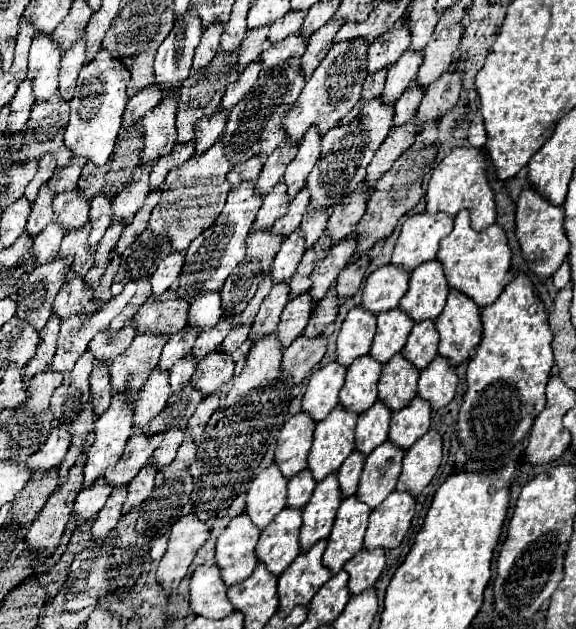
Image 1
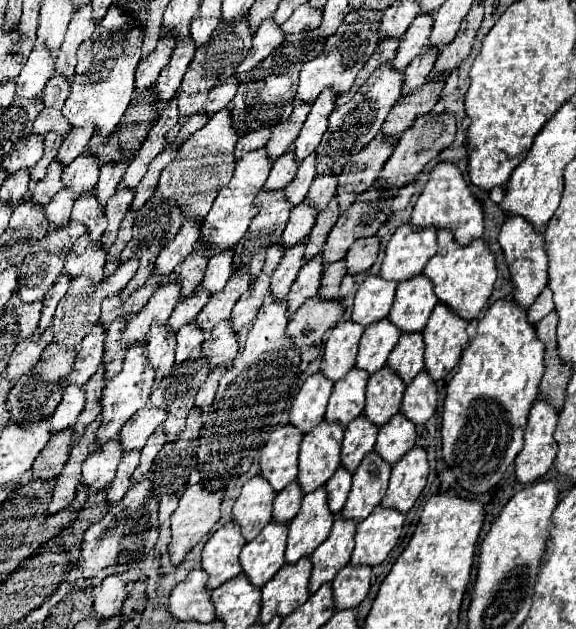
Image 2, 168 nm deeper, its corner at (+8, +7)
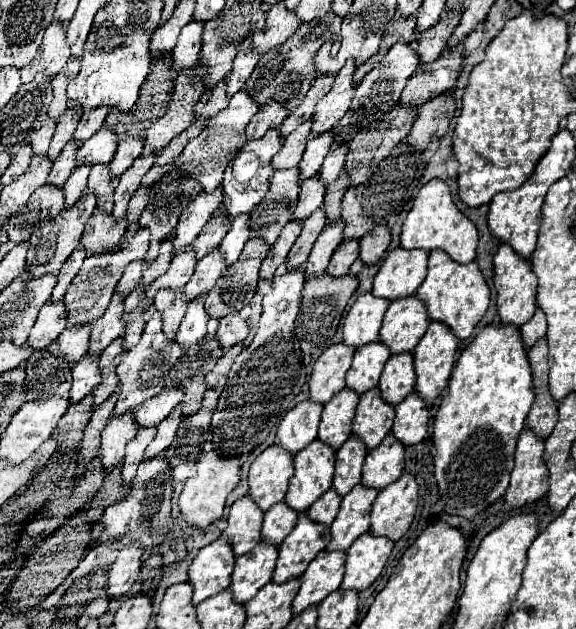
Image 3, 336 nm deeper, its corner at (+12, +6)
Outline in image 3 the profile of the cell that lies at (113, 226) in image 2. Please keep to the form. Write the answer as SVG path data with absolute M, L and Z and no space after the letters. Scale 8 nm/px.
M156 154L150 156L140 156L134 160L134 164L120 176L118 184L116 184L116 192L114 192L114 218L120 218L126 214L128 208L128 200L132 198L132 194L138 190L144 174L152 168L152 164L156 162Z

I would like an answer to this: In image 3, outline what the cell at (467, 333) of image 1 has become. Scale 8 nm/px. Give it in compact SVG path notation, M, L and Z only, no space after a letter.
M430 322L428 332L414 350L416 392L426 406L432 406L440 392L448 386L452 366L456 362L456 350L456 338L452 338L440 322Z

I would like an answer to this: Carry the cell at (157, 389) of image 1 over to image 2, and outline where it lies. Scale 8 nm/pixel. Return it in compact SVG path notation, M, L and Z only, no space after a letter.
M152 325L148 333L148 365L156 373L156 381L164 379L174 365L174 349L176 349L176 333L168 333L168 327Z

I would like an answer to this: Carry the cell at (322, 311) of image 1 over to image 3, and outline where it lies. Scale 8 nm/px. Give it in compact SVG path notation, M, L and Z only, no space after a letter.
M344 240L336 248L336 252L334 252L334 256L332 256L330 266L328 266L326 272L332 274L332 276L344 276L344 274L348 274L352 262L358 258L358 250L360 250L360 242L358 240Z

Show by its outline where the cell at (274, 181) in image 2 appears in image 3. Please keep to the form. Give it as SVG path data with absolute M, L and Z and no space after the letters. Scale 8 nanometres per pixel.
M312 120L304 122L292 134L288 134L286 140L284 140L284 146L280 148L280 152L272 160L274 168L292 168L292 166L296 166L302 160L306 142L310 138L310 132L312 132Z

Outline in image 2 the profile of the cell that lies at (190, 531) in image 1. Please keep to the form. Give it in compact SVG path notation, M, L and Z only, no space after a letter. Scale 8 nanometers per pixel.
M202 485L188 487L178 509L172 513L172 539L168 543L168 555L174 565L180 565L188 551L212 531L214 523L220 519L222 491L208 493Z

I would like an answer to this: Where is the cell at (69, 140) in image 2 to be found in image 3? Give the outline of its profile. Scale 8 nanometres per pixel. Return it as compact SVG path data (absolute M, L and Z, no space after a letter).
M98 106L98 108L92 108L92 110L86 110L78 122L78 128L76 128L76 134L74 134L74 140L76 142L84 142L88 140L96 130L102 128L106 116L108 116L110 108L108 106Z

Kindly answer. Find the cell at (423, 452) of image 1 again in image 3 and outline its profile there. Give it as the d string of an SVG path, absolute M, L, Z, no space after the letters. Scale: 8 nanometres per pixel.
M402 474L400 480L380 490L372 504L370 532L398 542L410 528L418 504L418 484L414 476Z

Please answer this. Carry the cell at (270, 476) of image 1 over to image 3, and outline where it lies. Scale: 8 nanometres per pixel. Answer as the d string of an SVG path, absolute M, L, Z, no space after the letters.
M244 496L236 500L228 514L228 524L224 528L224 536L232 544L236 556L248 554L260 542L260 526L262 526L262 512L252 502L252 498Z

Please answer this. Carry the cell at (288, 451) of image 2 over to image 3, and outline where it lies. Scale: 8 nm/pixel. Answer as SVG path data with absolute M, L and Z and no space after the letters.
M274 444L252 462L248 472L248 496L258 504L262 512L266 512L270 506L284 500L292 474L292 456Z

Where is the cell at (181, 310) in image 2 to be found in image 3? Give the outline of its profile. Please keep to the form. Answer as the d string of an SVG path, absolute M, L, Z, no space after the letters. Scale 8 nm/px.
M216 248L198 262L190 282L184 286L184 294L188 294L188 300L196 298L196 294L208 292L216 284L216 280L222 276L222 272L226 268L224 258L226 256Z

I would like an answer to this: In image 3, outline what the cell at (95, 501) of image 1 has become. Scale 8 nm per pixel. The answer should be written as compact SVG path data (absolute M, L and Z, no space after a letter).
M134 410L126 412L118 418L112 418L108 426L102 432L102 448L100 448L100 460L106 468L116 466L124 460L126 444L138 434L138 424L134 420Z

